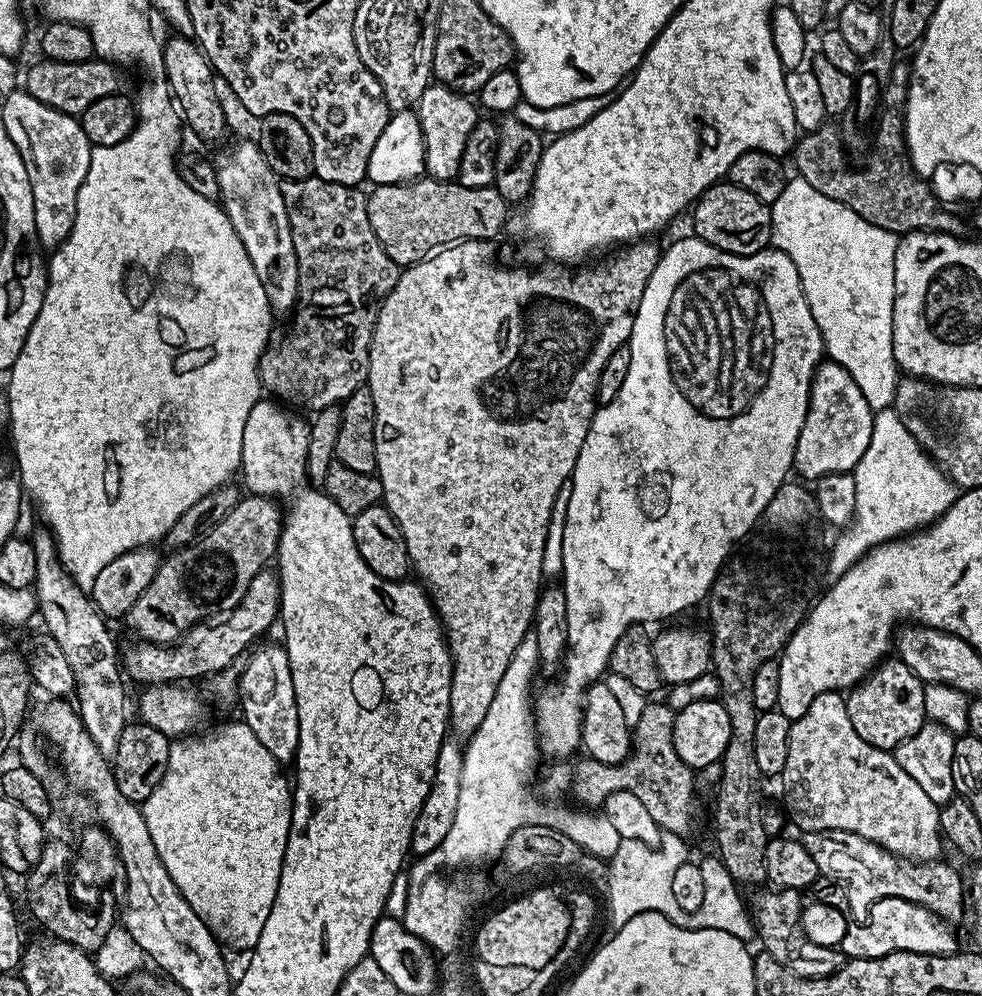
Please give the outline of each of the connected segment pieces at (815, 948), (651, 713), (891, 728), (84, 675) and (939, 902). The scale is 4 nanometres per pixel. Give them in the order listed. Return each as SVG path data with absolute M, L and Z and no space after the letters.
M783 888L771 890L772 892L762 895L754 910L754 923L757 937L762 940L767 955L791 970L795 976L817 980L823 976L830 976L837 972L845 963L846 957L842 951L833 948L823 948L805 939L798 924L798 905L796 896L799 896L799 889Z
M645 703L642 710L642 718L632 728L632 750L621 764L603 764L591 758L583 758L574 764L572 773L571 791L575 792L578 799L584 803L588 810L596 810L603 805L604 800L615 792L632 792L646 810L650 810L650 818L654 818L656 825L664 832L672 832L674 835L687 837L692 828L692 807L696 804L696 780L693 769L678 758L678 750L674 750L674 722L676 712L669 708L667 703Z
M898 658L885 659L879 666L873 668L855 688L847 693L844 702L846 714L850 714L850 726L858 730L858 738L870 742L870 746L875 748L894 750L899 744L906 742L906 738L918 734L918 730L926 723L924 685L924 681L912 673L910 666L906 666Z
M43 530L37 536L33 535L31 537L32 545L34 546L34 558L36 559L36 582L34 585L34 593L36 592L36 604L40 607L40 616L44 619L44 624L46 627L47 635L54 638L54 642L58 642L58 646L62 646L62 654L66 654L66 662L70 662L70 670L74 670L74 676L76 678L76 686L74 689L75 696L80 698L80 708L78 707L78 715L81 722L84 724L84 729L90 734L90 738L93 739L94 746L98 748L104 757L112 758L115 757L116 751L118 750L118 738L122 736L122 730L126 723L126 717L124 717L124 684L120 681L119 672L122 672L122 660L118 655L118 648L116 652L116 640L112 637L112 632L108 627L110 627L109 621L105 617L101 616L96 605L89 593L84 592L80 589L80 585L72 581L72 573L68 572L64 568L64 563L60 561L60 556L56 553L56 542L51 533L51 531Z
M822 830L821 832L803 833L802 843L814 858L814 866L818 866L821 877L833 880L836 884L844 887L844 896L848 899L848 904L852 908L863 908L868 910L872 904L878 903L884 898L902 898L906 902L917 903L918 906L925 907L934 915L940 916L947 922L955 922L964 916L966 912L966 884L960 881L960 876L948 864L941 862L917 862L907 856L896 856L893 852L887 852L882 846L870 842L853 832L846 830Z

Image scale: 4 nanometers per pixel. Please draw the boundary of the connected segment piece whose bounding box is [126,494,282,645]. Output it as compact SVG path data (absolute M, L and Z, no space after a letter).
M245 495L236 506L210 529L200 535L187 547L180 547L171 553L172 557L161 563L160 569L154 574L150 586L134 602L129 610L126 623L132 632L137 632L141 641L150 644L171 644L177 639L176 624L180 630L187 630L197 622L204 622L213 614L238 606L254 578L259 572L265 571L267 560L276 555L276 547L280 544L282 527L282 508L275 499L266 496Z

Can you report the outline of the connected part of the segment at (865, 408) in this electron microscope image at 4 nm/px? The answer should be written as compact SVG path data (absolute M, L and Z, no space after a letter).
M823 361L816 368L815 377L812 379L811 400L808 403L806 422L802 424L802 431L795 447L792 459L795 473L799 473L802 476L800 478L805 481L815 482L828 473L853 471L870 444L874 416L875 411L869 406L862 390L854 382L850 373L836 362Z

